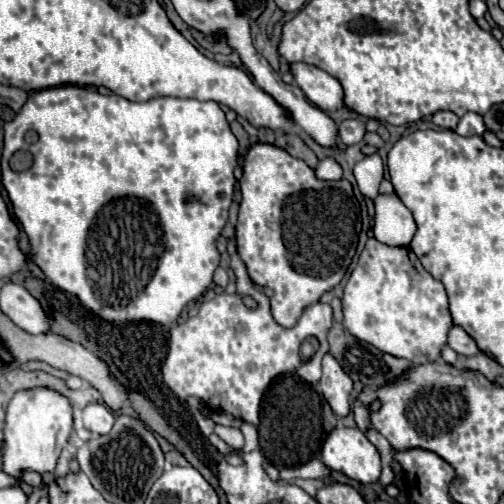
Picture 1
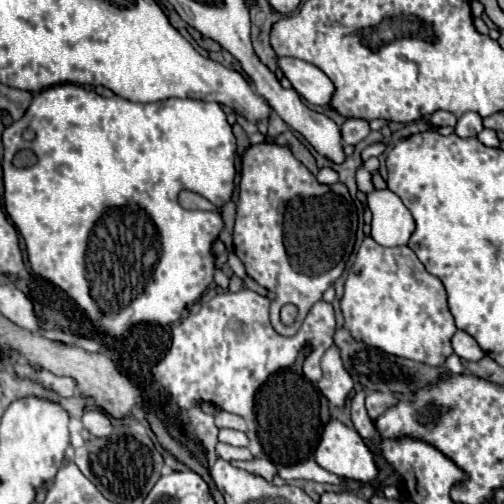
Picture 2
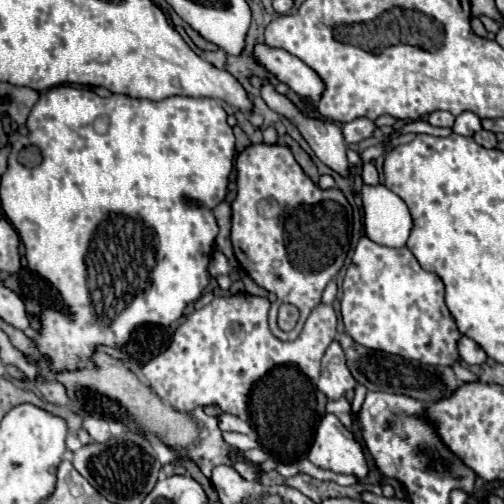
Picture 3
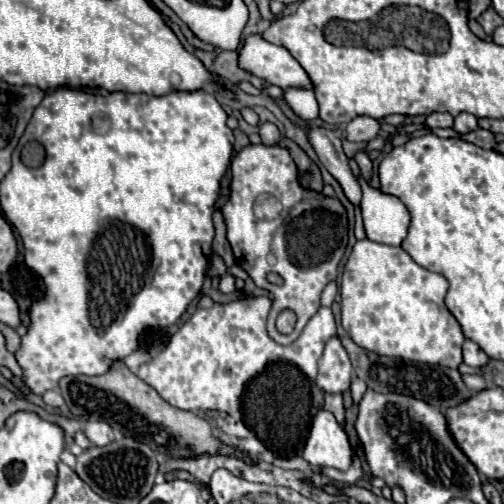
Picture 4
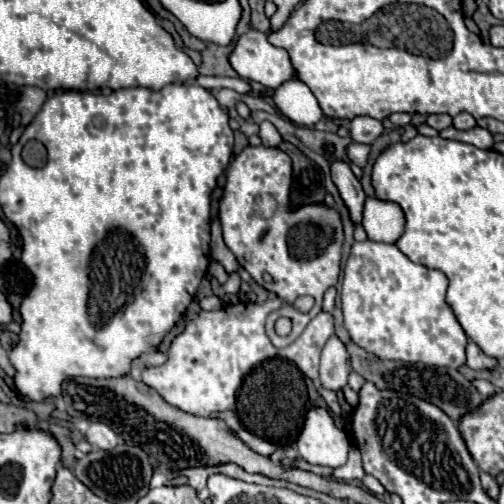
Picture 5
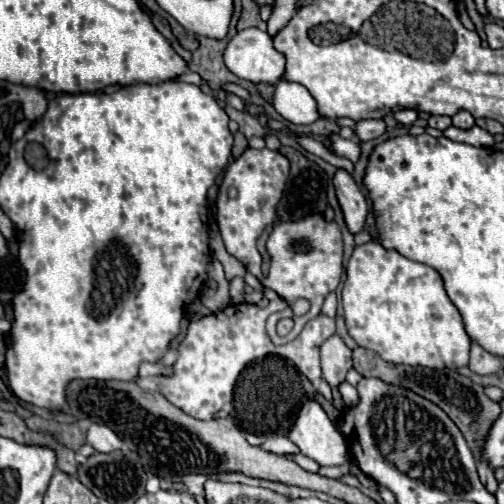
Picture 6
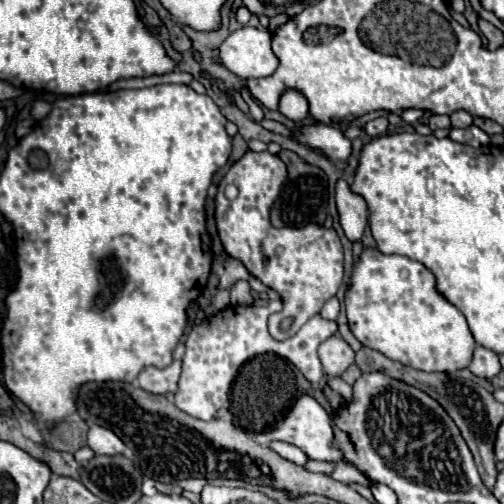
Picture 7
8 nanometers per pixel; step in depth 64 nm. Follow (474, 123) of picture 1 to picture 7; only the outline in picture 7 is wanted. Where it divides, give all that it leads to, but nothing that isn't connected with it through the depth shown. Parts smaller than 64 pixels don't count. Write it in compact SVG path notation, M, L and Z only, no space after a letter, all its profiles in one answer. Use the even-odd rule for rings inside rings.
M456 110L450 118L452 118L452 128L468 128L472 124L472 116L464 110Z

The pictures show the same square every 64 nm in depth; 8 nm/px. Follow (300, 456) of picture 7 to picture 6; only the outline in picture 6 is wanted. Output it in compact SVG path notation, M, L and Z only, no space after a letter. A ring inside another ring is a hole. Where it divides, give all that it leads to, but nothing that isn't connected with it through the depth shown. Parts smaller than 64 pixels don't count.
M276 432L266 436L262 448L268 450L268 452L274 452L274 454L280 454L280 456L288 456L288 454L298 454L298 452L300 452L300 450L296 448L296 444L292 444L286 436L276 434Z

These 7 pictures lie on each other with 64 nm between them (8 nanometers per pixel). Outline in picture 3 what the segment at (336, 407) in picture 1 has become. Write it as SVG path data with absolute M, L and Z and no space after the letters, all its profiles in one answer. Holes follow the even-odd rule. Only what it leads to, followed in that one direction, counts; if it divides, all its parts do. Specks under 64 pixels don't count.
M334 340L322 356L322 370L320 370L318 390L322 390L330 400L336 400L336 398L344 396L346 390L352 390L354 386L356 386L356 380L348 372L344 350Z

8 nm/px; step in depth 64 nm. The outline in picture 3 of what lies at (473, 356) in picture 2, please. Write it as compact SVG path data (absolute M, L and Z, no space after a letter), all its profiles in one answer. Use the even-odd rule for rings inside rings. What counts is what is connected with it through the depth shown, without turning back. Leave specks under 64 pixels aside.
M462 336L460 342L458 342L458 350L460 350L460 358L466 362L466 364L482 364L488 356L486 352L470 338Z

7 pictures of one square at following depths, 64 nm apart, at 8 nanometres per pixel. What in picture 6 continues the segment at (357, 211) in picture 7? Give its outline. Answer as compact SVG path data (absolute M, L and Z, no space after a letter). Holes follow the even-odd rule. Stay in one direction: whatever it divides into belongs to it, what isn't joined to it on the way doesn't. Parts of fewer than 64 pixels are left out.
M338 170L334 176L334 190L336 198L340 202L344 222L352 234L358 234L364 228L366 216L368 216L368 200L360 186L352 180L352 176L346 170Z

